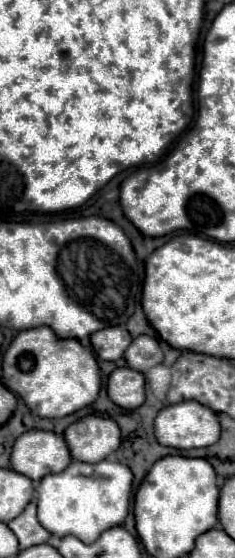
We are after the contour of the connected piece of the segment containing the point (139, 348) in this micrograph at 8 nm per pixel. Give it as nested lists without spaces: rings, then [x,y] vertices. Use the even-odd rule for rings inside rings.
[[[139,336],[131,342],[131,346],[125,350],[125,362],[129,368],[137,372],[147,372],[149,368],[163,362],[161,346],[151,336]]]

